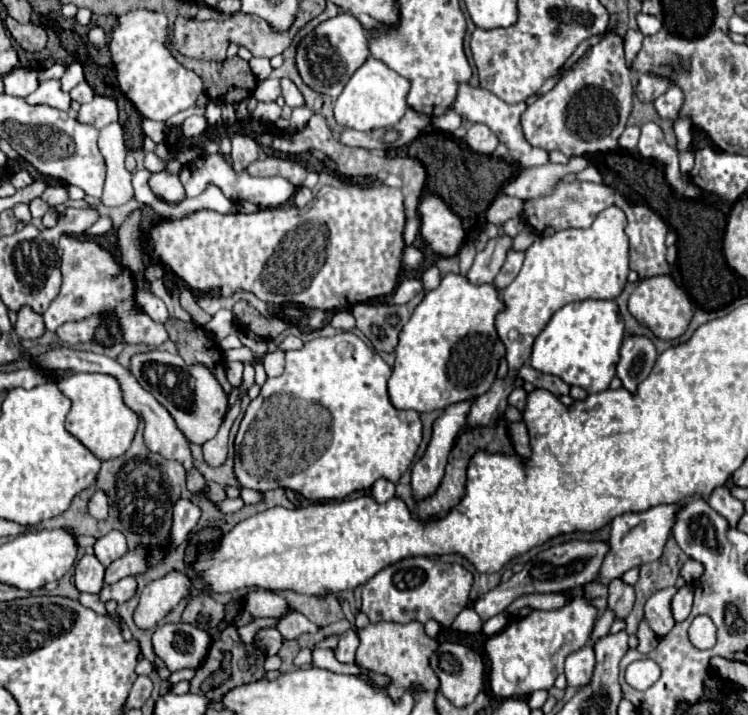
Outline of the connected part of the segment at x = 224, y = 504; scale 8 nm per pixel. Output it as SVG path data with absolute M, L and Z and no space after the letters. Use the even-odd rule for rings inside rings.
M226 497L224 501L218 501L216 503L216 509L220 511L220 513L234 513L236 509L242 509L242 505L244 505L244 501L238 497L238 499L230 499L230 497Z

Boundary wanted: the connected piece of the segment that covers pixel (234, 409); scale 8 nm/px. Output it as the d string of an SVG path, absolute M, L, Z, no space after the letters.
M240 391L236 403L228 409L226 419L224 419L224 423L222 423L218 435L216 435L212 441L206 441L206 443L202 445L202 449L204 449L204 459L206 459L206 463L208 463L210 467L220 467L220 465L226 461L226 455L228 455L228 435L230 435L230 427L232 427L234 419L236 419L238 413L240 413L240 403L242 403L242 397L244 397L244 395L246 395L246 391Z

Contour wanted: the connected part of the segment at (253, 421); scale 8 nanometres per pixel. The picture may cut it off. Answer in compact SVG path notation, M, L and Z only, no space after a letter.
M346 331L346 333L338 333L334 337L318 337L318 339L310 339L304 343L302 349L298 351L288 351L286 353L286 369L280 377L268 379L262 385L260 395L250 403L250 407L246 409L246 415L240 423L238 435L236 435L236 463L234 463L234 471L236 471L236 479L240 481L240 487L248 487L248 489L256 489L256 491L270 491L270 489L294 489L298 493L302 493L306 499L310 501L322 501L322 499L334 499L334 501L342 501L346 499L350 493L360 491L360 489L370 489L374 485L376 479L386 477L390 481L398 481L408 467L412 465L412 459L418 451L418 445L422 441L422 423L416 411L400 411L396 409L390 399L388 399L388 377L392 375L392 369L388 367L388 363L372 349L368 347L360 337L356 337L354 333Z

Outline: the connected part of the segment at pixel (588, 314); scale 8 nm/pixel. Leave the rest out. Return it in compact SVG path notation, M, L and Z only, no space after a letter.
M586 299L570 303L556 311L544 331L536 337L530 363L534 369L556 375L568 385L578 385L588 393L600 393L616 375L622 337L624 319L616 301Z

